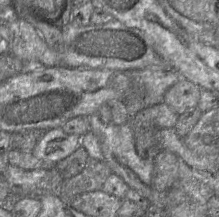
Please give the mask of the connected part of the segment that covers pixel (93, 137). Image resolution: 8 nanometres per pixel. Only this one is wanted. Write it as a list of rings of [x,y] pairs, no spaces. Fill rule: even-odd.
[[[92,114],[88,120],[90,131],[81,137],[81,145],[89,157],[104,161],[101,143],[106,144],[121,164],[150,186],[154,170],[153,160],[146,160],[137,154],[131,119],[123,125],[115,125],[113,122],[104,124],[97,114]]]

